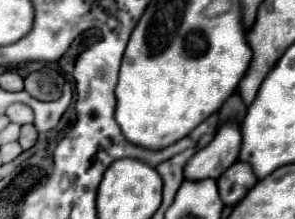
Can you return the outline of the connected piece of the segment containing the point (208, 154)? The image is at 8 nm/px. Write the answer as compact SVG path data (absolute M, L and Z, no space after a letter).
M227 121L219 127L215 139L199 149L185 167L185 179L217 179L227 167L237 161L237 151L241 151L241 123Z

